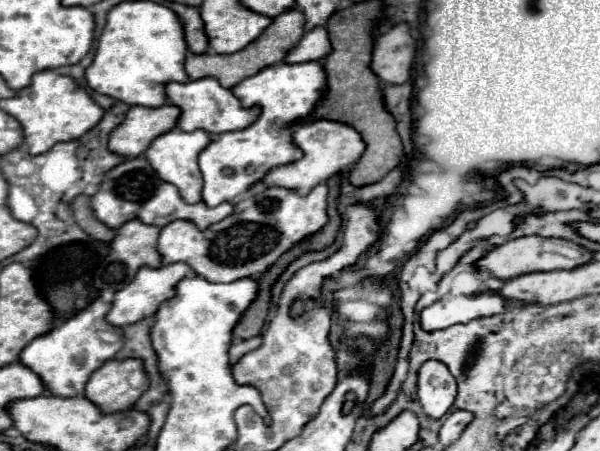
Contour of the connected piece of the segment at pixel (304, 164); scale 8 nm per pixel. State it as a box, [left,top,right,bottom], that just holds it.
[256,119,364,197]

